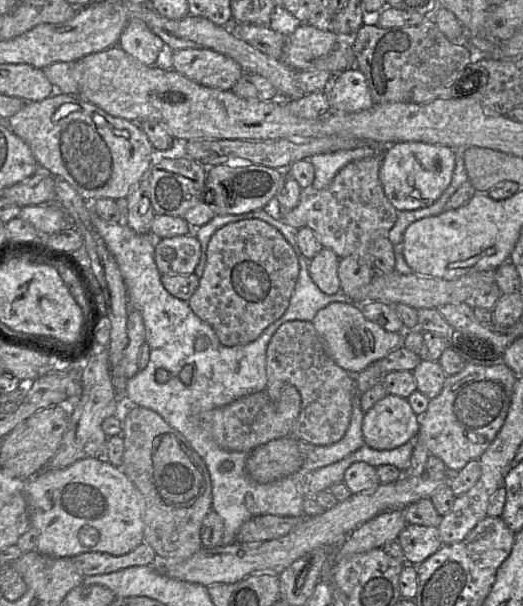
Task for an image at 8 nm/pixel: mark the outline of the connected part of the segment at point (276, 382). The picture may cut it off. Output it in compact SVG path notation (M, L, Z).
M291 320L278 327L272 336L266 352L267 383L265 391L272 401L278 401L285 385L293 385L301 396L300 413L293 425L291 436L316 446L338 442L346 433L352 414L352 400L356 390L355 375L339 367L329 356L323 341L312 322Z

